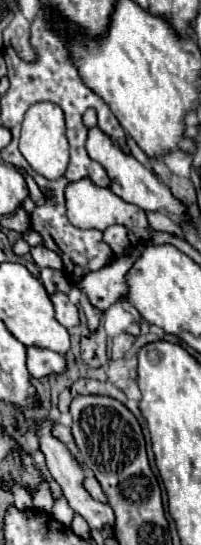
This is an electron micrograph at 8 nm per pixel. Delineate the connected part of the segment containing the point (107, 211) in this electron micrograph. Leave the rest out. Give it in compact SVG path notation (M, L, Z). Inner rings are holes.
M80 180L80 182L72 182L66 188L66 208L68 208L68 220L76 226L76 228L98 228L98 230L106 230L108 226L114 224L122 224L135 234L135 236L144 242L150 241L149 223L143 210L128 204L124 200L120 200L110 188L98 188L94 186L90 180Z

